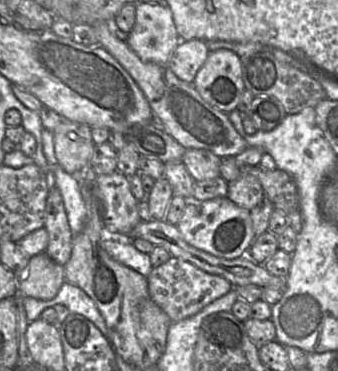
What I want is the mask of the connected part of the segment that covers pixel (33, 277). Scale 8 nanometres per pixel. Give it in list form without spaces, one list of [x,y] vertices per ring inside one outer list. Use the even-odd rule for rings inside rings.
[[[43,252],[29,258],[26,270],[18,280],[18,296],[50,300],[65,281],[64,266]]]

